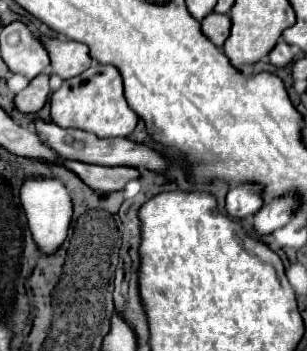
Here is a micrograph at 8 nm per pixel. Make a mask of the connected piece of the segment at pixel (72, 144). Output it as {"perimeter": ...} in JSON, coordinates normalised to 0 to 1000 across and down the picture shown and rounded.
{"perimeter":[[[107,333],[107,368],[114,379],[134,390],[134,402],[147,413],[160,413],[166,430],[179,430],[199,453],[218,459],[270,459],[270,464],[309,464],[309,470],[420,470],[420,476],[479,476],[498,487],[537,481],[544,453],[531,442],[518,442],[511,430],[472,419],[472,413],[446,413],[420,396],[322,396],[303,379],[283,373],[257,373],[257,368],[199,368],[192,356],[173,356],[173,345],[140,345],[134,333]]]}

